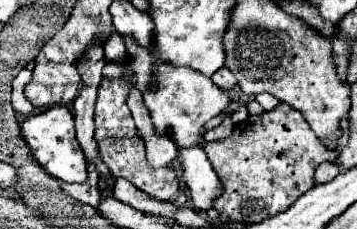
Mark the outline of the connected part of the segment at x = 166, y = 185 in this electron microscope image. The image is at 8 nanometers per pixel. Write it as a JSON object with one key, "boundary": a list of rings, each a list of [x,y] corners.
{"boundary":[[[102,80],[98,88],[98,100],[96,100],[96,140],[100,144],[100,156],[102,162],[110,168],[112,176],[126,178],[132,182],[136,188],[146,192],[148,196],[168,202],[172,200],[178,190],[180,190],[180,180],[174,168],[164,166],[164,168],[152,168],[146,162],[146,152],[144,152],[144,140],[140,140],[140,134],[136,132],[136,124],[132,120],[132,114],[126,106],[128,98],[128,84],[124,80]]]}

